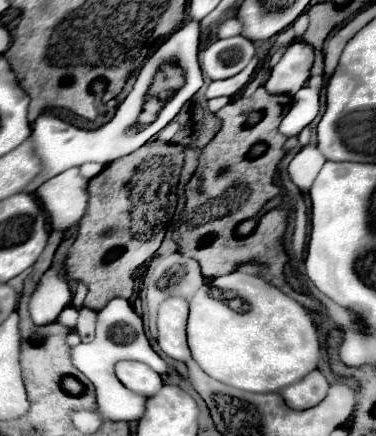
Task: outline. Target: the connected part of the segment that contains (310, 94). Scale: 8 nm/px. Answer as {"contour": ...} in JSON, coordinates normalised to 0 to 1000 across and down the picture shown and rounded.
{"contour":[[[803,202],[787,211],[777,248],[745,284],[750,307],[793,307],[851,252],[851,202]]]}

